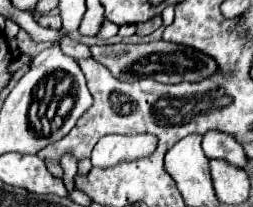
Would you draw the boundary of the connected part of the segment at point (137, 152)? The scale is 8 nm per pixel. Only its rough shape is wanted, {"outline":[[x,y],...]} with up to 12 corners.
{"outline":[[153,134],[103,136],[91,164],[111,168],[153,154]]}

